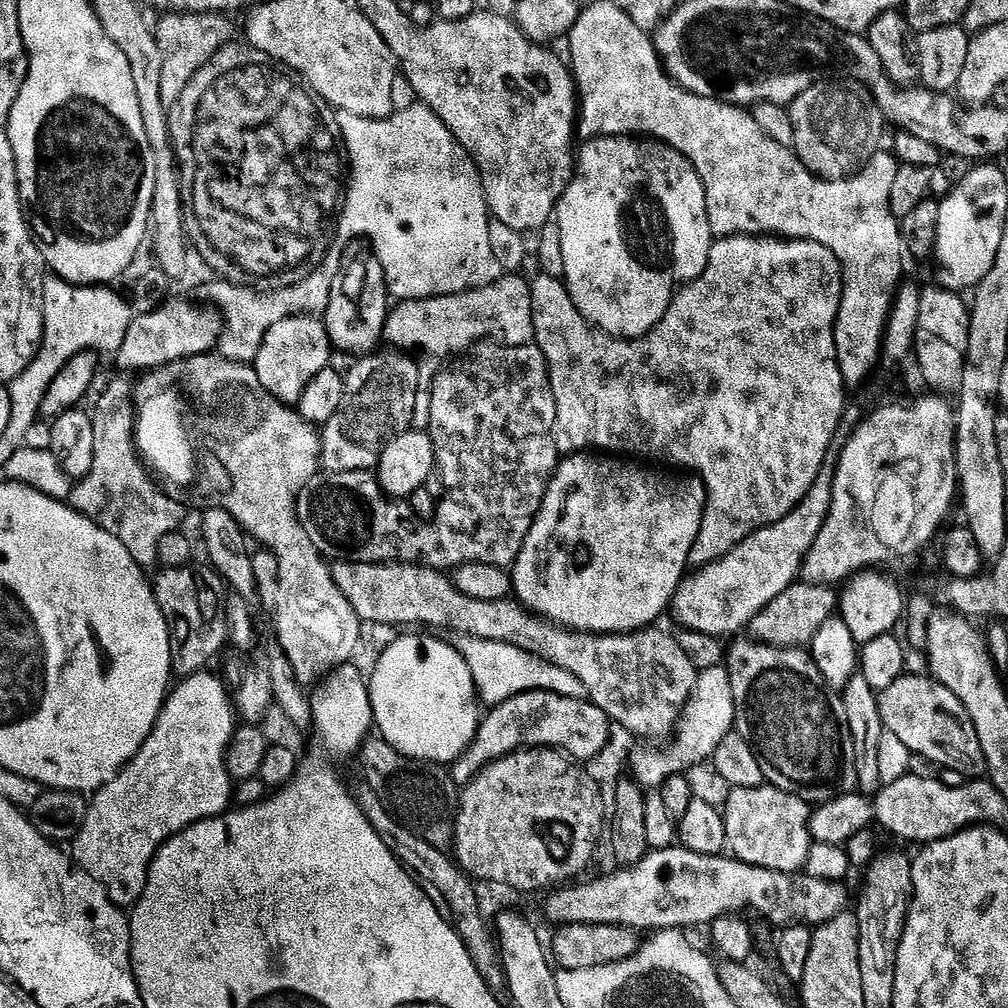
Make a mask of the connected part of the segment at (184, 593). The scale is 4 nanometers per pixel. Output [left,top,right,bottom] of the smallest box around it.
[154,566,230,678]

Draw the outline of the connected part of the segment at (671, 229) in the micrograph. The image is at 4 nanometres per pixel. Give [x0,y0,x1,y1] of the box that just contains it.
[555,136,714,340]

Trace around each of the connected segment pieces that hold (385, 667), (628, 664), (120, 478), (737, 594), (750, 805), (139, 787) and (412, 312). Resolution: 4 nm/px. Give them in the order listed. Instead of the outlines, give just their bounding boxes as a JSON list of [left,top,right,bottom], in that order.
[[367,635,482,766],[331,562,698,736],[70,381,186,570],[670,493,820,638],[722,786,814,873],[70,675,234,906],[383,274,534,357]]

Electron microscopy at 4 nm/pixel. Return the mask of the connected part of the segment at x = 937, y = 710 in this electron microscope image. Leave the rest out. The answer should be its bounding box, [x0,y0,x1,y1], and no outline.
[879,674,982,778]

